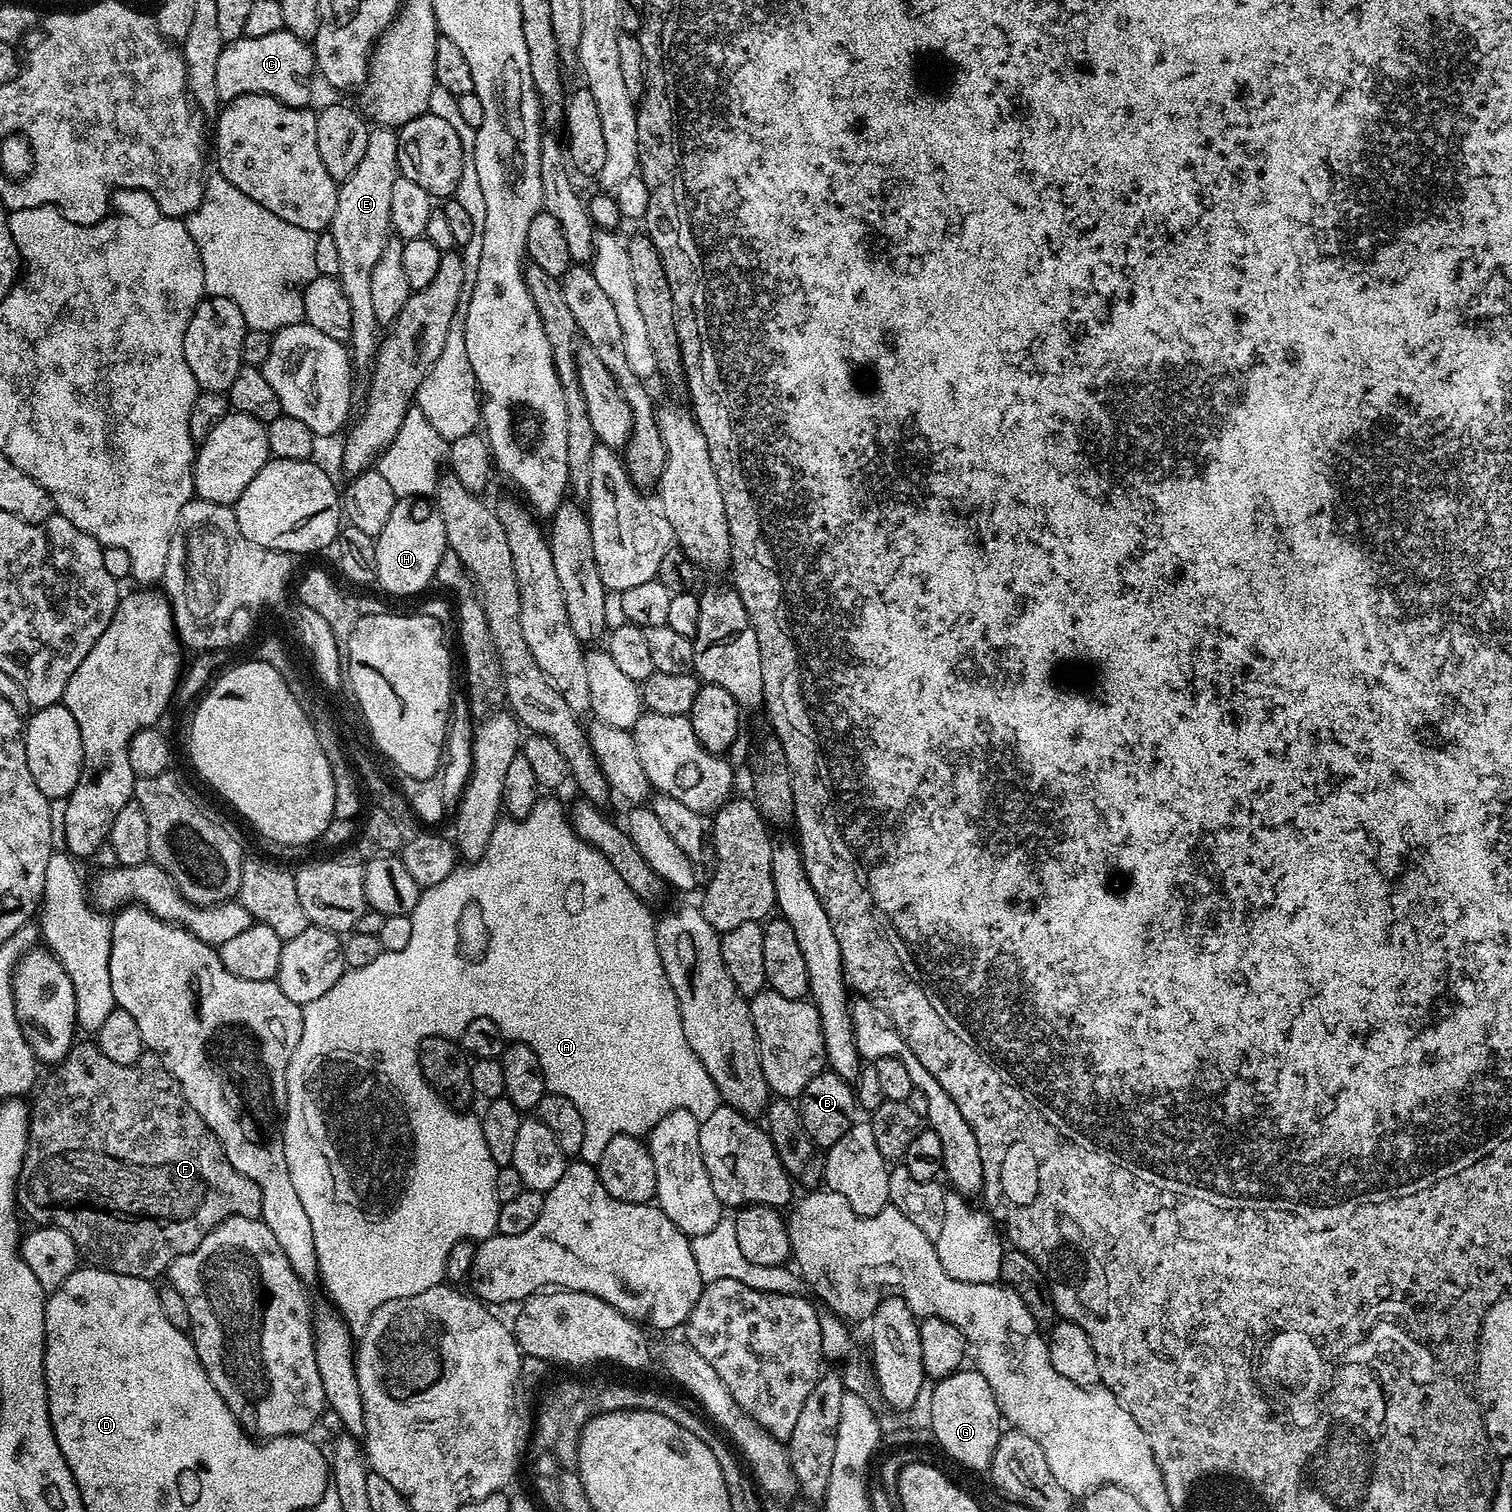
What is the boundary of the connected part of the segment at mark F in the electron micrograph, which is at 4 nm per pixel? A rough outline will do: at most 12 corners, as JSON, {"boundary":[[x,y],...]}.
{"boundary":[[73,1043],[16,1185],[155,1281],[262,1190],[150,1051]]}

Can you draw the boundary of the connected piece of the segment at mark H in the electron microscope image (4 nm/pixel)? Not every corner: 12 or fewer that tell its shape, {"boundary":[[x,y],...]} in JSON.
{"boundary":[[397,499],[382,534],[376,584],[412,596],[449,551],[435,503]]}

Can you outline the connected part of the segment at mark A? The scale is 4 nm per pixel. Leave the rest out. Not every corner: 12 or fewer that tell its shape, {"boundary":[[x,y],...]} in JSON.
{"boundary":[[565,805],[303,1005],[286,1166],[353,1333],[497,1235],[420,1069],[490,1018],[593,1166],[720,1091]]}

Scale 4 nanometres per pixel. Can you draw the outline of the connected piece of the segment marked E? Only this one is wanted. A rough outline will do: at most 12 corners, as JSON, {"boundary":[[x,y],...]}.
{"boundary":[[397,129],[369,131],[330,225],[354,380],[378,347],[370,274],[390,239]]}

